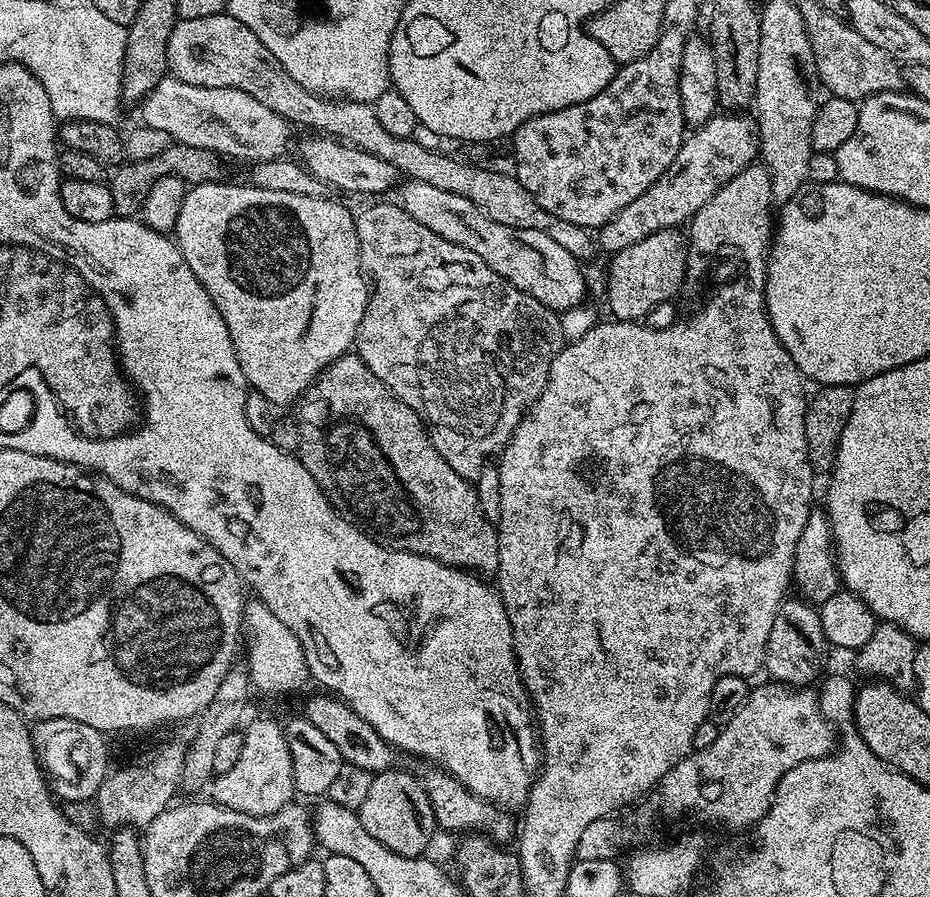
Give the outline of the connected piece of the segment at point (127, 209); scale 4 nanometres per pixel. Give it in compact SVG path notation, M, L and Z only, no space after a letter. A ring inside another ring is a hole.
M173 142L162 154L145 160L128 160L121 163L110 176L110 187L114 198L114 213L120 218L132 218L141 211L146 194L150 194L150 186L158 182L158 178L176 175L185 185L206 184L221 179L224 172L224 164L221 153L213 152L211 148L199 148L198 146L186 146Z

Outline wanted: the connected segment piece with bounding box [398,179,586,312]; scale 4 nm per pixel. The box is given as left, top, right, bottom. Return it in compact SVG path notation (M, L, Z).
M407 179L404 183L406 184L401 188L400 197L398 197L401 207L404 207L412 218L421 222L427 229L433 230L439 237L446 238L447 241L454 242L456 245L478 254L480 260L486 262L486 266L494 270L500 277L506 278L512 285L517 286L524 293L529 293L555 312L579 307L583 303L582 298L586 290L586 282L581 270L583 267L574 255L554 241L551 236L534 229L500 224L468 198L436 188L432 184L414 179Z

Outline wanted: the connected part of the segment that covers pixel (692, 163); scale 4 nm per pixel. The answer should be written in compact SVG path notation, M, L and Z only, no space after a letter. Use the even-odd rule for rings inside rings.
M744 114L714 115L702 127L685 135L681 155L681 179L686 181L686 194L714 198L720 187L739 174L736 168L743 170L757 159L757 125ZM724 144L732 144L732 152L728 156L716 156L716 152L724 152ZM712 168L720 168L720 172L712 172Z

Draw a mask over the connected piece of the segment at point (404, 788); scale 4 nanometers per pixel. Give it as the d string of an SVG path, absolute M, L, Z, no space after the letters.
M396 771L378 772L369 779L372 781L360 800L358 815L366 834L378 838L386 850L403 856L423 856L429 851L432 835L438 832L436 815L423 783L408 772Z

